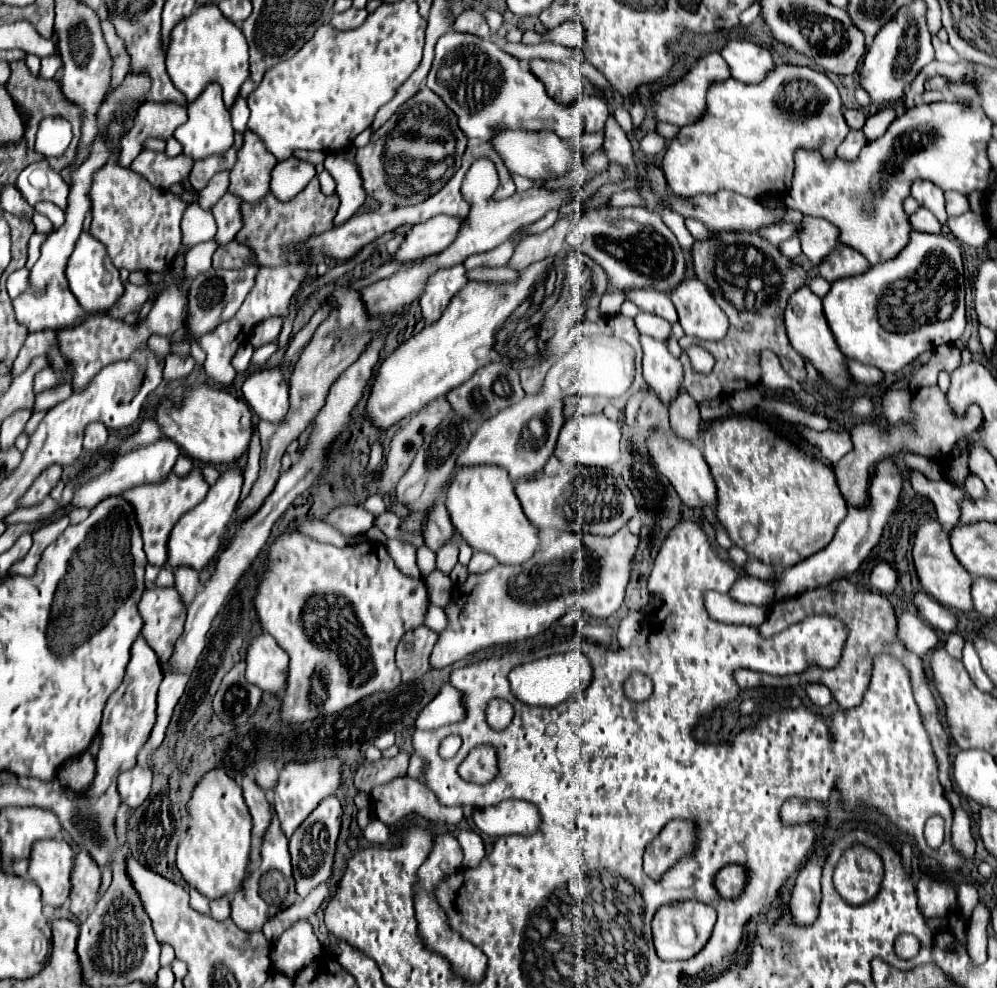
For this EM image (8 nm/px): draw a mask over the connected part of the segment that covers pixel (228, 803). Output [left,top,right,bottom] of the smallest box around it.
[176,768,250,900]

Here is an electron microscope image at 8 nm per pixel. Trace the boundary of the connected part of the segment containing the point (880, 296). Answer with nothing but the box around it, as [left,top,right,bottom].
[822,230,966,372]

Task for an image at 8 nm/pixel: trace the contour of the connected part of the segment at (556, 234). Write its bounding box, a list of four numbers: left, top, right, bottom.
[508,220,570,270]

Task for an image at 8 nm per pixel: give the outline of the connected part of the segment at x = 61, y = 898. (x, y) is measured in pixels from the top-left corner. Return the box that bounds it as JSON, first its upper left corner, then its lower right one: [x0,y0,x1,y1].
[28,840,72,908]

